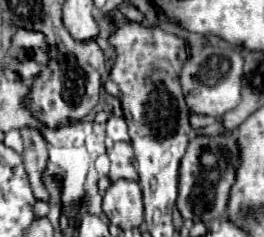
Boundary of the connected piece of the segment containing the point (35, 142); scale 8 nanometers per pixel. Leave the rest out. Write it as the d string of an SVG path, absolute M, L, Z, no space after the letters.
M24 128L20 130L22 140L24 140L24 166L26 172L30 176L30 184L32 184L32 192L38 200L48 202L48 192L44 188L42 182L42 174L46 168L46 160L48 160L48 148L46 148L46 140L44 136L36 130L36 128Z

